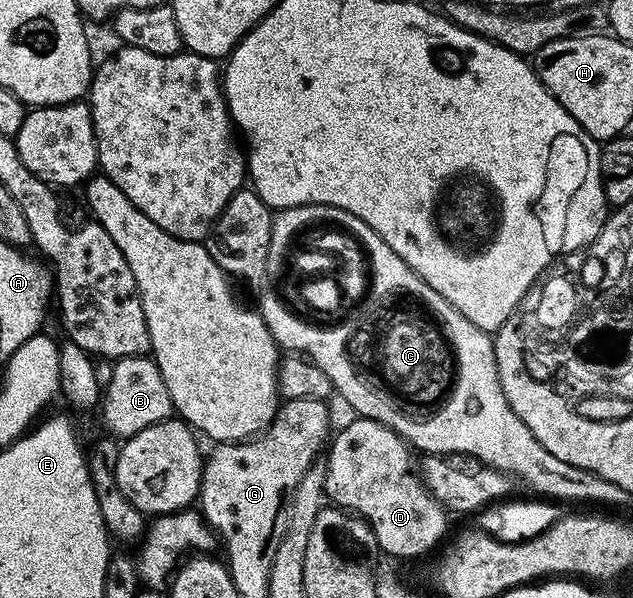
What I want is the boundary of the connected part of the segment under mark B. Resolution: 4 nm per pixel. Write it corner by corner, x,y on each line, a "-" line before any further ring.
128,356
113,364
111,380
100,397
100,410
101,420
109,431
106,433
113,438
128,438
139,434
139,430
147,430
147,426
155,426
155,422
170,419
174,406
155,361
149,356

